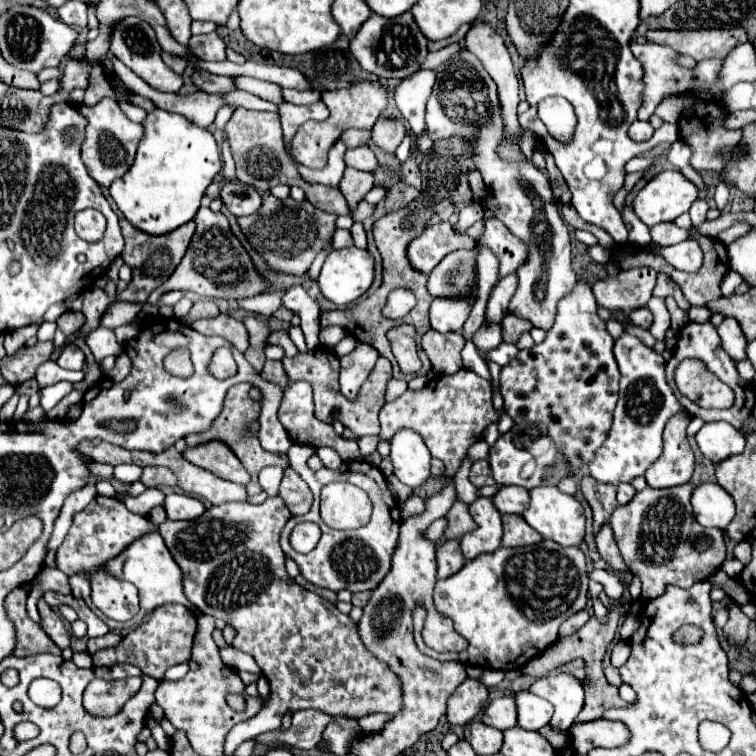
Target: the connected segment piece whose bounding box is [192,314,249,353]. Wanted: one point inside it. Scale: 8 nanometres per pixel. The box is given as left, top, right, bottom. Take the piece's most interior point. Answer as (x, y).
(235, 332)

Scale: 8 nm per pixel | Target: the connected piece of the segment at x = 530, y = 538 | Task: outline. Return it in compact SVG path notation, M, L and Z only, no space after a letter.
M504 514L502 522L504 522L502 546L514 548L514 546L528 546L528 544L542 542L542 536L534 528L530 528L522 516Z

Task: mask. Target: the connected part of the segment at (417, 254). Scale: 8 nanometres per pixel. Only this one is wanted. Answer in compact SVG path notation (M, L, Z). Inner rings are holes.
M438 222L428 226L412 246L408 246L408 258L420 272L430 272L450 250L474 246L474 238L456 236L450 222Z

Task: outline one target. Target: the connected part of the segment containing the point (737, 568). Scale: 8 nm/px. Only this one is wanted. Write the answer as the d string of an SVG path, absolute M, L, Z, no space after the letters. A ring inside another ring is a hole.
M732 557L731 559L726 559L721 566L721 569L729 577L738 576L740 572L743 570L743 568L744 565L735 557Z

